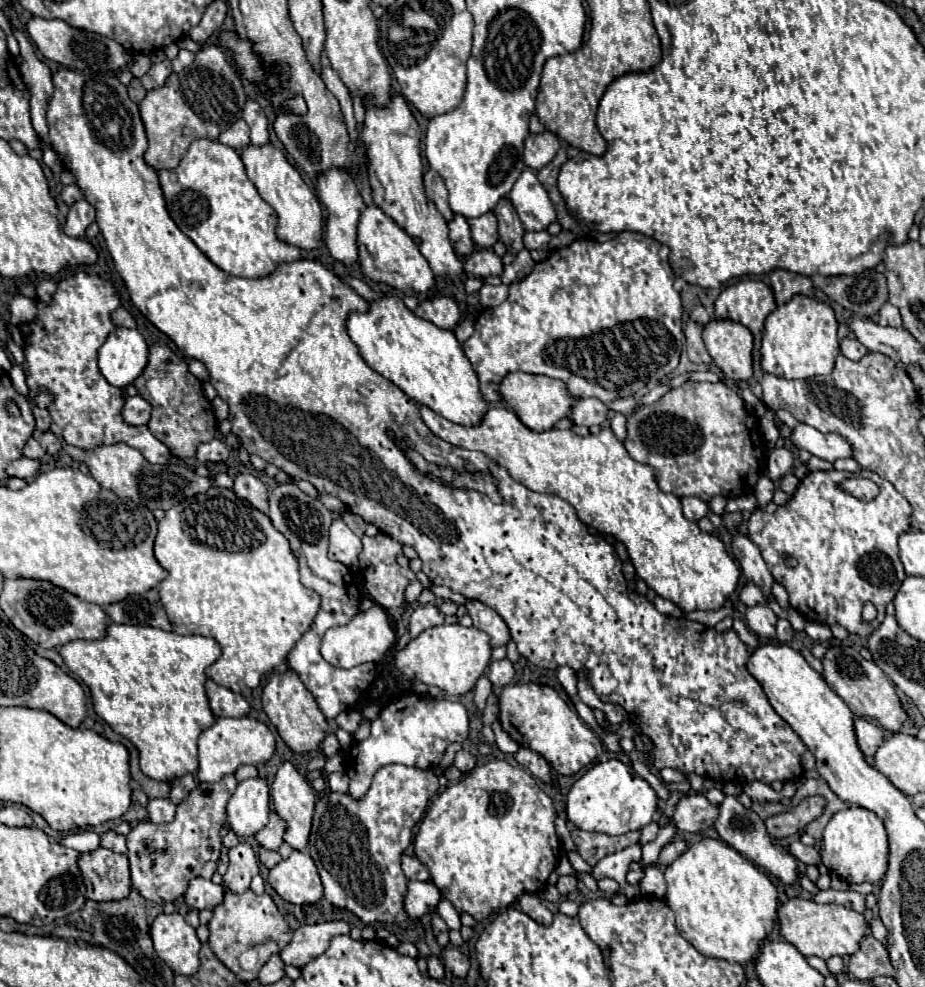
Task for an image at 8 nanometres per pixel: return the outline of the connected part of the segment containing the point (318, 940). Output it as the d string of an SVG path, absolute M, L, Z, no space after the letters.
M343 920L301 926L293 932L291 942L281 950L281 960L285 964L301 968L307 962L311 962L313 958L321 956L321 952L329 948L329 942L333 936L349 934L349 930L351 930L349 924Z

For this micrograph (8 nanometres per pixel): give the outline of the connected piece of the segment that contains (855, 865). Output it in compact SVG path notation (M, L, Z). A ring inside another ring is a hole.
M849 806L847 810L837 812L823 830L821 860L831 874L839 876L849 884L881 882L881 878L887 872L887 854L889 854L889 844L881 818L861 806Z

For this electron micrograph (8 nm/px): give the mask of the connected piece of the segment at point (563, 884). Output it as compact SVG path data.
M559 876L557 888L559 888L559 892L563 896L567 896L569 892L575 892L577 890L577 878L575 876Z

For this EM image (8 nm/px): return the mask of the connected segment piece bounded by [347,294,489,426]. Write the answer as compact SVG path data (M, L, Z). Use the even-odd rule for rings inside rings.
M381 294L379 300L369 302L367 312L349 314L347 334L359 348L363 360L399 386L411 400L429 406L455 424L475 426L481 422L489 406L481 398L477 374L451 330L437 328L415 316L399 296Z

